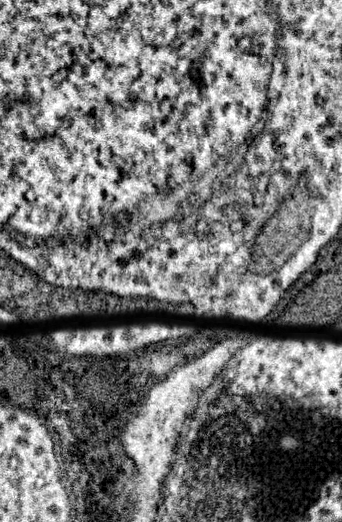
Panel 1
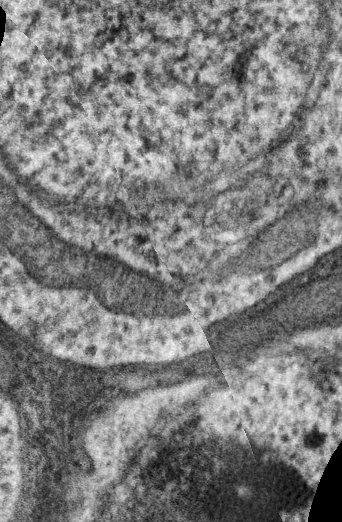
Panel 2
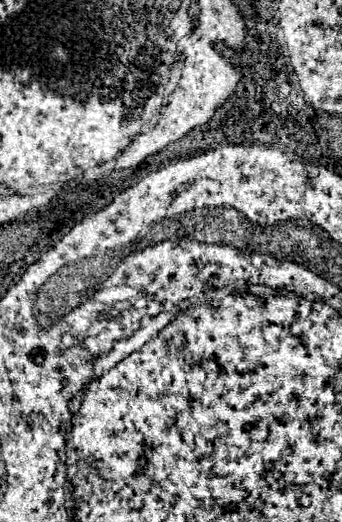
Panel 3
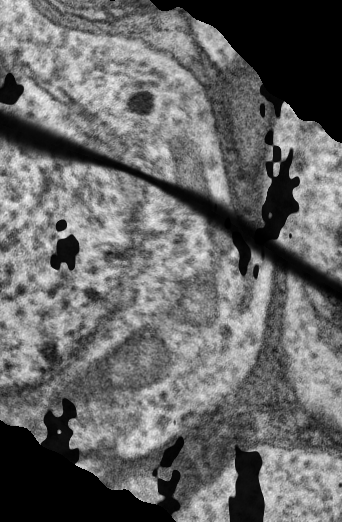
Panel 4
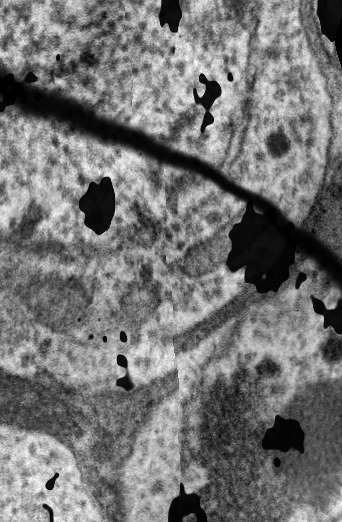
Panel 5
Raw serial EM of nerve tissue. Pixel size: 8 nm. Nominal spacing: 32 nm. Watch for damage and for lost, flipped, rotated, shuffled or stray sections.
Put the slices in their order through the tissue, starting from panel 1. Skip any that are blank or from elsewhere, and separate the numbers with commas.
1, 2, 3, 4, 5

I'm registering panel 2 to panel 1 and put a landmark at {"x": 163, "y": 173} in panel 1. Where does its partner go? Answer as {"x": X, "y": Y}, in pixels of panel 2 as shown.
{"x": 186, "y": 156}

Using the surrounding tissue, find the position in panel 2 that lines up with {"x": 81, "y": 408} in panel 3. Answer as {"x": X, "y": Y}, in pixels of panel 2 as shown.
{"x": 293, "y": 122}

